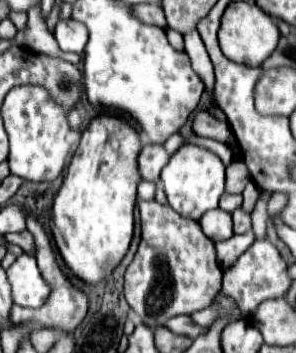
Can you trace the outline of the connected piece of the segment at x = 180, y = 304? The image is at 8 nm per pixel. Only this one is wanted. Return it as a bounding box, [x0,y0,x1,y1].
[124,200,222,326]

